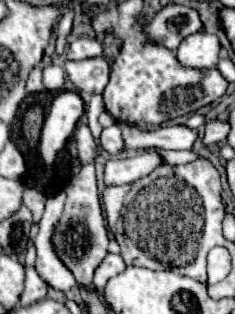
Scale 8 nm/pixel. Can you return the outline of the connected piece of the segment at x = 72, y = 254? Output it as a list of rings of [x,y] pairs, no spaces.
[[[93,163],[81,167],[81,171],[71,177],[69,185],[65,187],[65,193],[67,193],[65,209],[63,209],[59,223],[53,229],[51,241],[53,241],[57,257],[75,275],[75,281],[79,285],[83,285],[87,291],[93,291],[95,289],[93,287],[93,273],[101,265],[101,261],[105,259],[107,245],[109,245],[107,227],[105,227],[103,213],[101,213],[101,203],[99,203],[99,191],[97,191]]]

